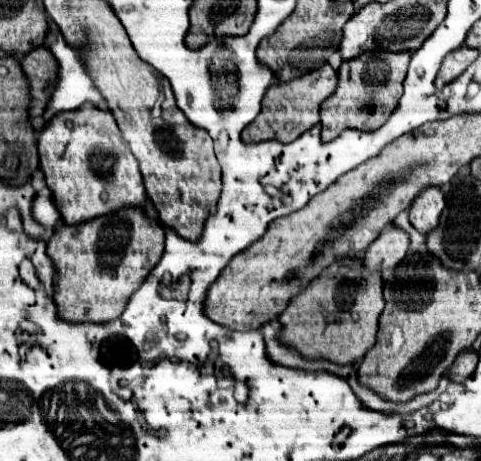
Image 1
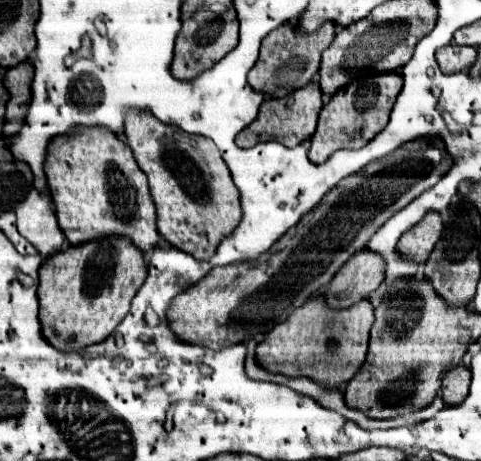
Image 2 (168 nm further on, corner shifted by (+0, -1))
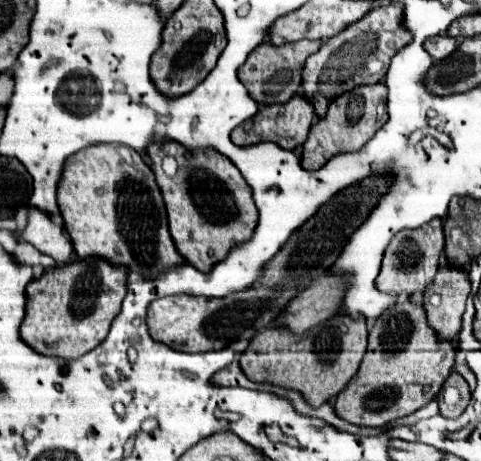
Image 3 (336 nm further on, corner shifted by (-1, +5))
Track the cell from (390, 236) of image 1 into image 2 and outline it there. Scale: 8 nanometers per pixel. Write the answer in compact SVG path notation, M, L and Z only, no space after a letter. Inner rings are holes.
M359 251L355 253L333 277L329 287L325 289L327 301L331 307L345 309L359 299L365 299L375 291L385 279L385 263L383 257L375 251Z

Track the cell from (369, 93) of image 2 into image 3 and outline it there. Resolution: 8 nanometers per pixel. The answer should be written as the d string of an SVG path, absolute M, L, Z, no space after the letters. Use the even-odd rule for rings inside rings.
M382 83L356 87L340 97L336 97L328 107L326 117L312 125L310 135L308 135L306 143L302 145L302 155L300 155L302 167L308 171L316 171L326 161L330 161L334 155L362 149L372 139L372 135L388 121L386 111L382 111L382 119L378 117L378 105L382 105L382 107L386 105L386 87Z

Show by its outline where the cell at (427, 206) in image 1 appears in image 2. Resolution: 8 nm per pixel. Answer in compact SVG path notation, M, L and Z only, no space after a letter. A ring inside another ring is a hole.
M429 211L423 221L417 223L417 227L411 227L411 231L405 231L405 235L399 239L399 251L403 255L413 257L415 261L427 261L431 249L435 247L437 239L441 237L443 221L437 211Z

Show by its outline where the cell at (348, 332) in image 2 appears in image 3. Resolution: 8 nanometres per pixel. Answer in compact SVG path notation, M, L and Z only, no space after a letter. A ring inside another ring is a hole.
M334 315L304 335L288 333L282 327L272 327L254 335L248 349L240 357L240 367L250 381L296 389L310 407L320 407L322 403L334 401L334 397L356 375L366 353L366 339L366 321L354 321L348 315Z

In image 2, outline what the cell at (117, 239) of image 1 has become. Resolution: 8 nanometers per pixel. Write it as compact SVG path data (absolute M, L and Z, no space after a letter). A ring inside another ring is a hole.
M123 235L57 251L39 269L39 321L47 341L59 351L75 351L107 339L129 313L131 299L145 283L147 265L143 251Z

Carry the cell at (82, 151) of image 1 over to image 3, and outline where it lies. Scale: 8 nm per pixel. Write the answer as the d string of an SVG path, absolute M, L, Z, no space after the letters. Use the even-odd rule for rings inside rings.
M116 143L92 145L76 155L72 155L66 165L58 185L58 203L64 219L64 231L68 233L74 251L78 257L104 257L116 267L126 267L128 273L140 273L140 277L160 277L168 269L184 263L184 257L178 253L166 219L166 207L160 195L160 189L154 181L152 169L144 163L144 157L130 147Z

